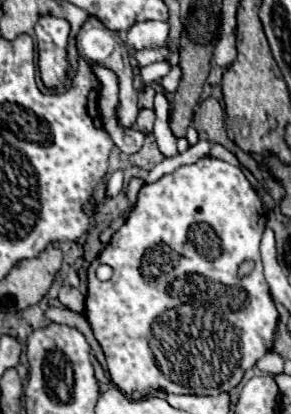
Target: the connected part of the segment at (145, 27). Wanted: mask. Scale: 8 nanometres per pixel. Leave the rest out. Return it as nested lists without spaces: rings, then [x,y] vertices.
[[[141,21],[127,31],[127,45],[131,49],[145,49],[165,45],[169,35],[167,21]]]

